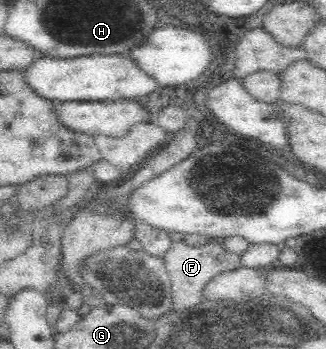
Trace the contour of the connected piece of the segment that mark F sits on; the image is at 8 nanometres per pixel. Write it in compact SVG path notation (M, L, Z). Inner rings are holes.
M207 237L208 241L204 245L190 246L184 242L184 238L178 242L172 242L170 249L166 251L163 257L165 269L171 279L171 290L173 297L173 306L171 309L189 309L191 306L202 302L202 289L204 285L213 277L224 272L238 271L242 269L241 250L237 253L229 251L224 244L224 239L220 237Z

